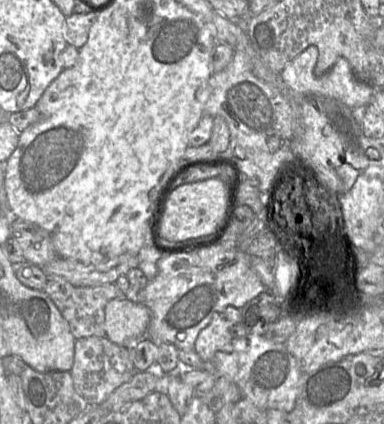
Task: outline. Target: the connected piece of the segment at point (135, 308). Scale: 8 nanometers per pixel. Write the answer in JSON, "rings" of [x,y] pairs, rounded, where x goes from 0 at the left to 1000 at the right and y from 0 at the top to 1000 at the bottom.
{"rings":[[[292,705],[273,722],[273,790],[305,814],[336,816],[378,795],[391,733],[367,715]]]}

